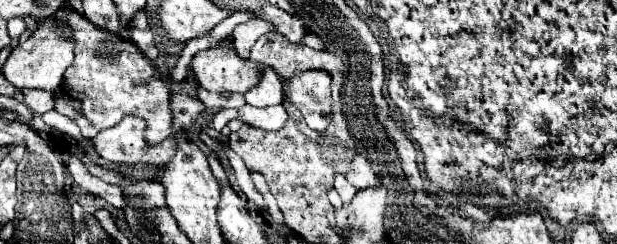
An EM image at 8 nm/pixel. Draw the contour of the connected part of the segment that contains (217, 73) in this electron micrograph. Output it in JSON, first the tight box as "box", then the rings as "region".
{"box":[192,37,270,93],"region":[[[232,37],[222,39],[214,47],[196,53],[194,59],[192,59],[192,71],[194,71],[196,79],[200,81],[200,85],[204,89],[208,89],[208,91],[236,91],[236,93],[244,93],[244,91],[248,91],[248,89],[258,85],[258,81],[260,81],[260,77],[262,77],[262,73],[266,69],[270,69],[270,67],[262,65],[258,61],[252,61],[252,59],[240,57],[236,47],[234,47],[234,39]]]}

